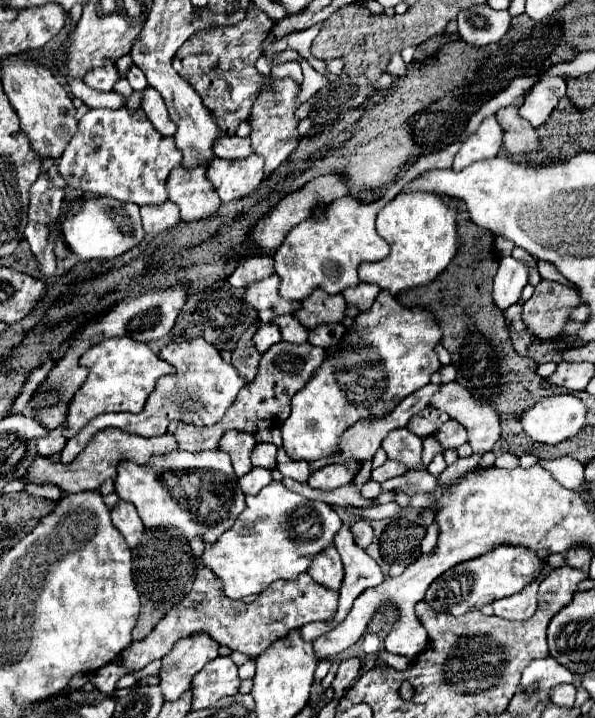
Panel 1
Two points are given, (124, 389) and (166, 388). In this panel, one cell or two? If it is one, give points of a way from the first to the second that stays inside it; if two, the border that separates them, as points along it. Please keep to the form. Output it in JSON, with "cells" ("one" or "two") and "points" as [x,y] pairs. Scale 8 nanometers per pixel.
{"cells":"two","points":[[143,409],[147,404],[149,395],[152,395],[152,392],[155,390],[158,380],[168,374],[175,375],[176,371]]}

